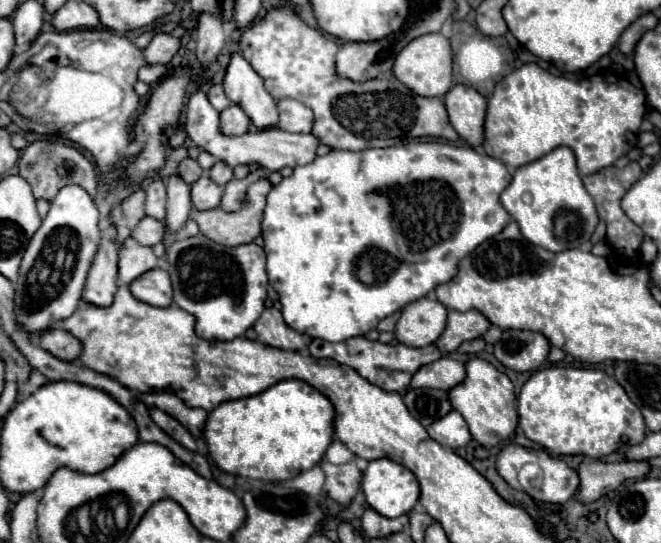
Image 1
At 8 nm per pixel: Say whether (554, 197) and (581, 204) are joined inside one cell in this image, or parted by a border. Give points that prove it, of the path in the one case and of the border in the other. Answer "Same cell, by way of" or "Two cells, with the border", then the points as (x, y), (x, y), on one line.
Same cell, by way of (568, 196)

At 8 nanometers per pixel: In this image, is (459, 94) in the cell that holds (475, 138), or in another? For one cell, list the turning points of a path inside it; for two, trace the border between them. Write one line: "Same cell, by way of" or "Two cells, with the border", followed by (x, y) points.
Same cell, by way of (465, 128)

